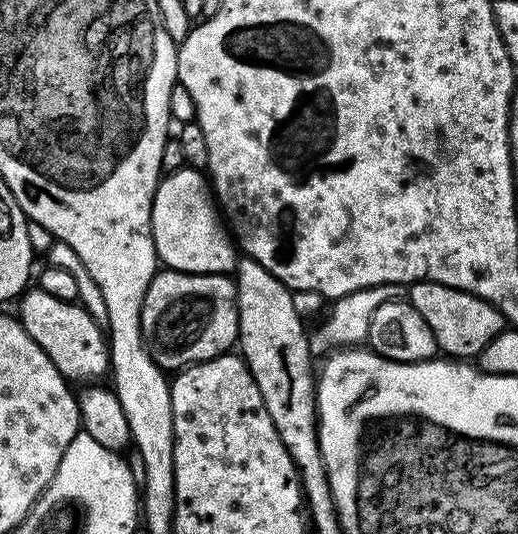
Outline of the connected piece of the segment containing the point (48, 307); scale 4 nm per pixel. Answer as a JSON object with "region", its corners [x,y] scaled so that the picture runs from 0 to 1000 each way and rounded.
{"region":[[[71,539],[52,541],[35,569],[31,594],[42,605],[46,622],[54,622],[54,629],[62,629],[62,637],[69,637],[85,659],[93,659],[93,674],[100,674],[100,682],[108,682],[114,697],[137,717],[166,719],[195,710],[189,706],[207,699],[212,684],[208,633],[164,573],[151,566],[108,562],[108,554]]]}

